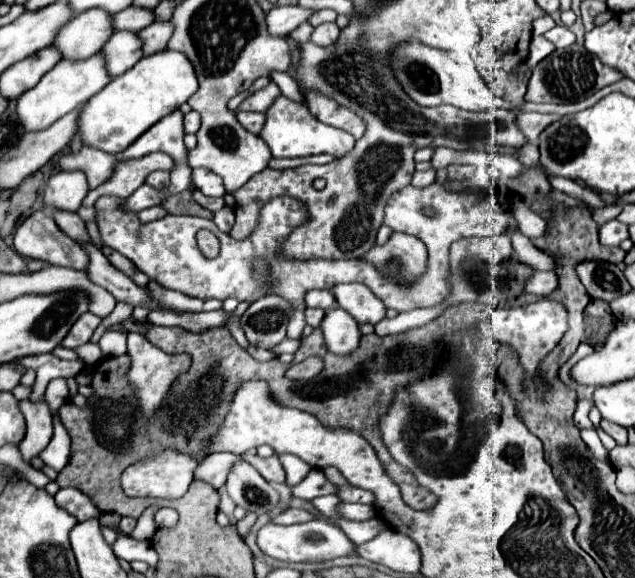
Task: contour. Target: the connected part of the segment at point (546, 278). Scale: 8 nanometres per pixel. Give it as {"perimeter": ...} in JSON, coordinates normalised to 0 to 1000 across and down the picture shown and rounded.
{"perimeter":[[[844,471],[831,495],[828,505],[835,509],[869,509],[879,498],[879,474],[876,471]]]}

